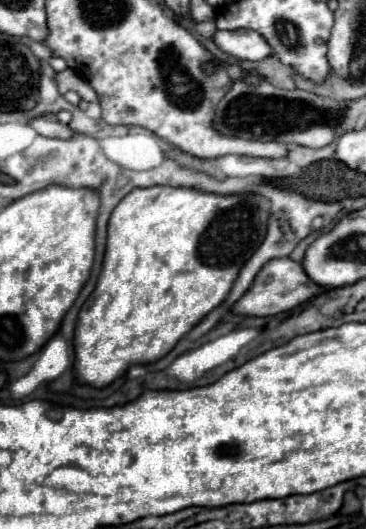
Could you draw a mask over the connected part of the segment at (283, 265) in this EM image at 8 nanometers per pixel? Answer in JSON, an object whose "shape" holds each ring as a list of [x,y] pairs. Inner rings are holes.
{"shape":[[[272,259],[264,265],[264,269],[256,275],[254,285],[250,291],[234,305],[236,315],[252,315],[252,317],[270,317],[282,311],[290,311],[310,297],[314,297],[320,291],[320,285],[314,285],[310,277],[306,277],[306,271],[300,263],[294,263],[292,259]]]}

